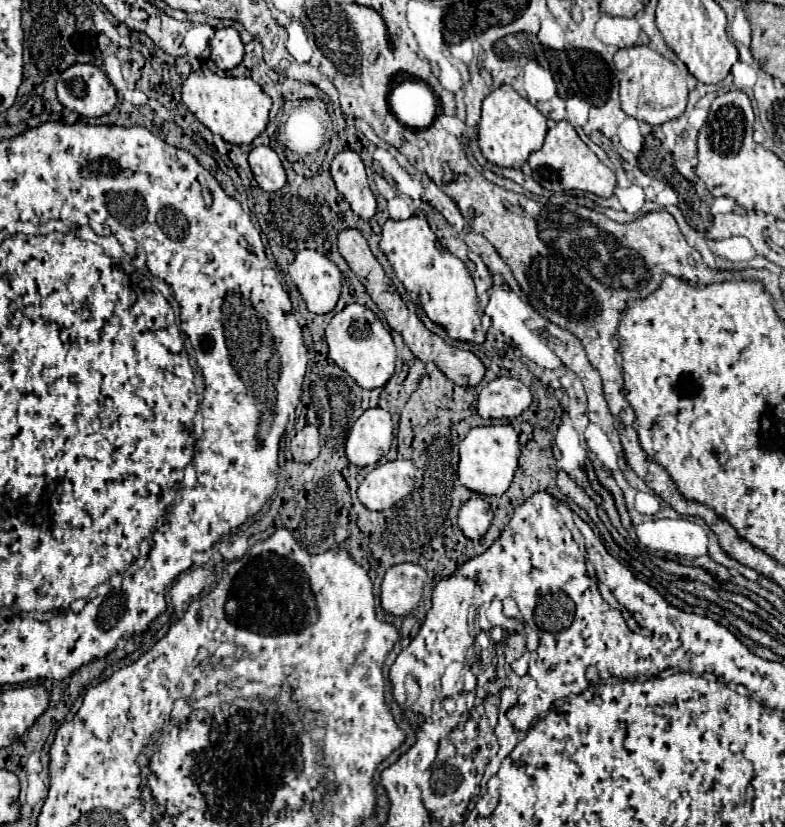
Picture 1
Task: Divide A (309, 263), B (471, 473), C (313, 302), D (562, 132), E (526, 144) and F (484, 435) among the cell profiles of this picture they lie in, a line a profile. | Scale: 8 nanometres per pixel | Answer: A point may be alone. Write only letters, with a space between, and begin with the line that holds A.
A C
B F
D
E

